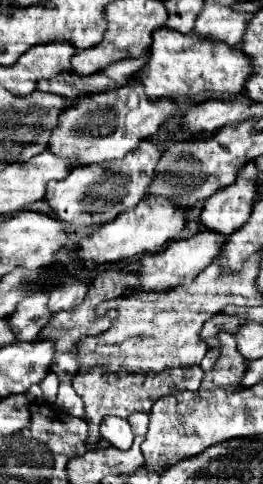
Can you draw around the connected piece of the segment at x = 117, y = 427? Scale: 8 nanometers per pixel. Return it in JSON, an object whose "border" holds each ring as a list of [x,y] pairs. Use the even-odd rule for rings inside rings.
{"border":[[[105,416],[101,422],[101,436],[113,444],[115,448],[131,448],[133,444],[133,432],[127,420],[117,418],[117,416]]]}

